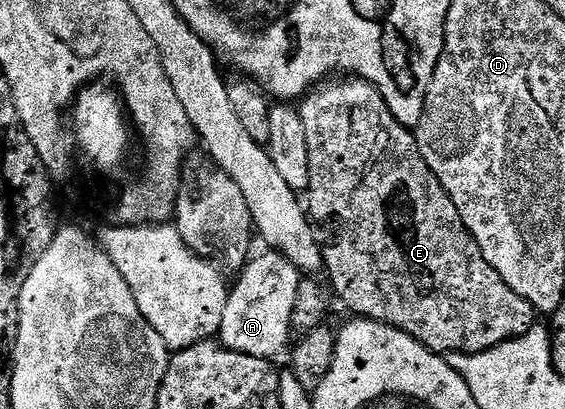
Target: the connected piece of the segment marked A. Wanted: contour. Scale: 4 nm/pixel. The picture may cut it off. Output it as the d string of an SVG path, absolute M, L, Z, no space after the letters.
M272 249L264 252L266 255L250 258L244 271L236 276L237 284L233 283L226 312L223 313L223 321L219 332L221 346L228 347L230 351L247 353L251 357L259 357L270 361L276 360L276 355L281 355L290 346L289 335L293 331L291 325L291 309L295 309L295 293L299 289L303 278L302 272L280 251Z

